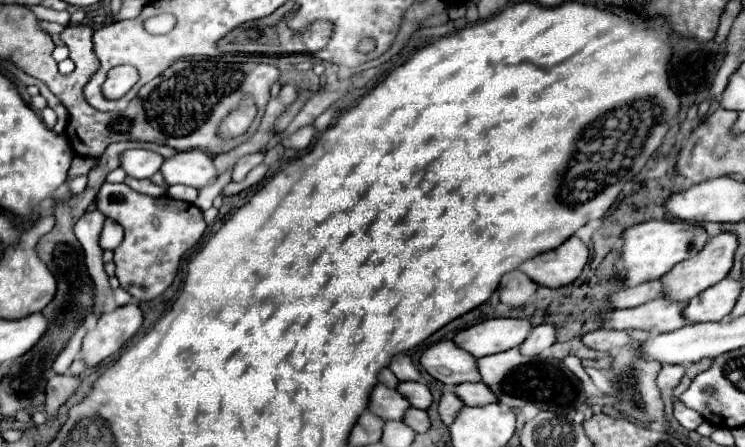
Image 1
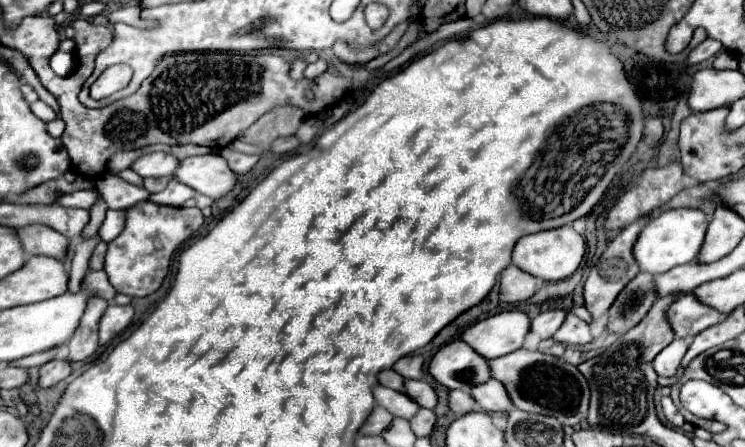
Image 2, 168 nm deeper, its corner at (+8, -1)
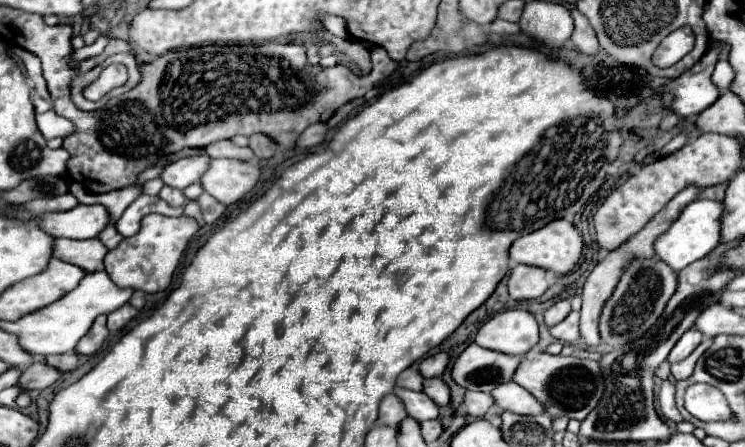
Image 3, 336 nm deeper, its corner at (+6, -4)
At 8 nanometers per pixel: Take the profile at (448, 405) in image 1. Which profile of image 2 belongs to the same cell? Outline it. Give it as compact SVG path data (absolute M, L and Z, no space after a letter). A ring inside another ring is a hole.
M452 390L450 392L450 410L454 414L462 416L462 414L472 412L476 408L478 408L478 404L476 404L476 400L468 392L464 392L464 390Z

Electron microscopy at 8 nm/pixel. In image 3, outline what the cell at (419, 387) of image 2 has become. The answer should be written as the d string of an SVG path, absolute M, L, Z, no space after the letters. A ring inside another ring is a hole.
M440 377L434 379L424 379L424 389L422 389L438 407L448 405L450 401L450 389L444 385L444 381Z

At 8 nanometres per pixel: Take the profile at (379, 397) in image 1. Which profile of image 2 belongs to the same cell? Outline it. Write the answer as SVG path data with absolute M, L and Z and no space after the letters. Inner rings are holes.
M376 386L374 390L374 400L376 404L384 406L388 412L392 412L394 416L400 416L400 418L406 418L410 420L418 410L420 406L406 394L402 392L396 392L392 388L386 388L386 386Z

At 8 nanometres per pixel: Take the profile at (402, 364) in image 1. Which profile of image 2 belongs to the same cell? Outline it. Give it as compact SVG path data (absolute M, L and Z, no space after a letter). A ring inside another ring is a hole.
M404 356L394 364L394 368L404 378L420 380L420 378L424 378L424 364L426 364L424 356Z

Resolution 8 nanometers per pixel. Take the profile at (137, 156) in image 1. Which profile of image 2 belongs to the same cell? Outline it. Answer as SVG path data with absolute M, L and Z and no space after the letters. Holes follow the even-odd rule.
M152 152L152 154L144 154L132 168L134 172L138 172L140 176L150 176L150 178L174 178L174 172L178 170L180 160L176 156L164 154L164 152Z

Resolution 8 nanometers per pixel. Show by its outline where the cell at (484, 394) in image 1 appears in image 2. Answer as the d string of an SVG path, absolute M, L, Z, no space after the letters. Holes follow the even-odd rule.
M490 378L486 384L474 386L470 392L472 392L472 396L476 398L476 402L478 402L478 406L482 410L488 410L488 412L508 412L508 410L514 408L506 388L498 380L494 380L494 378Z

